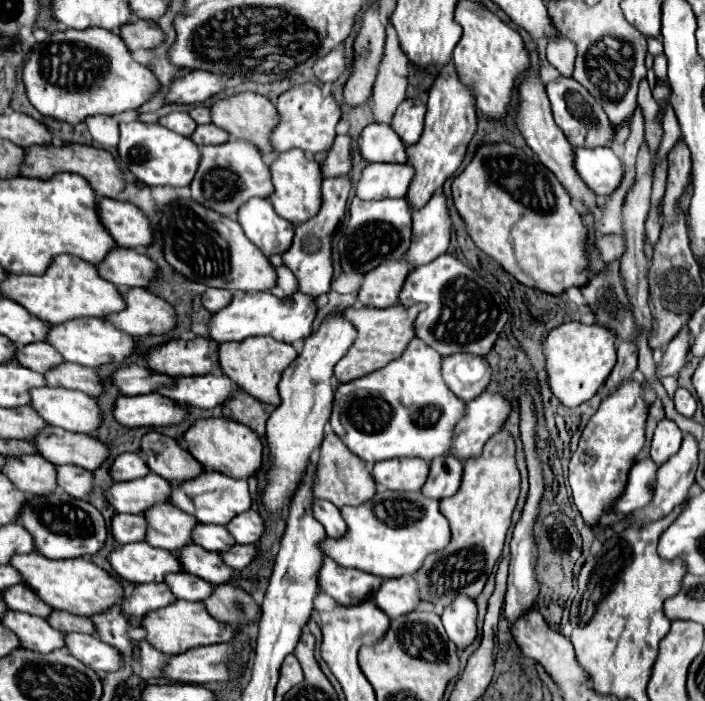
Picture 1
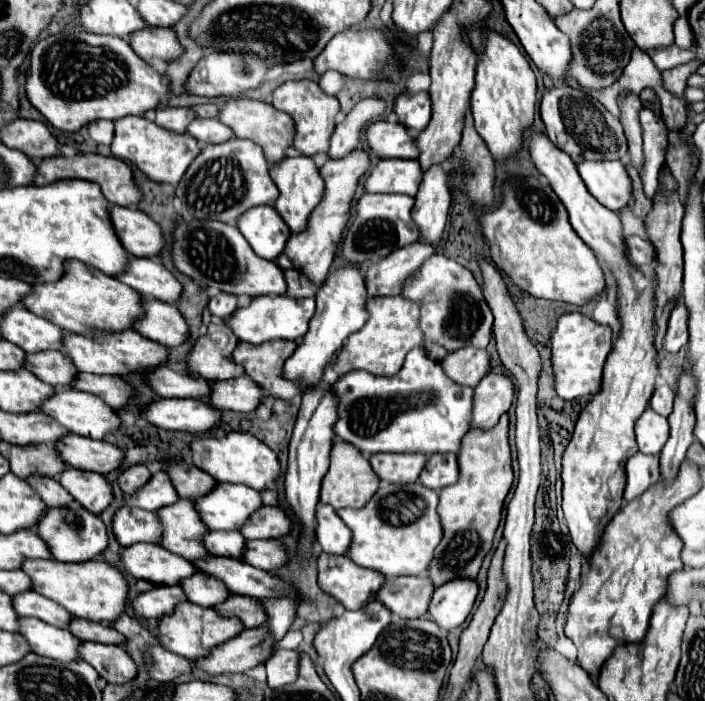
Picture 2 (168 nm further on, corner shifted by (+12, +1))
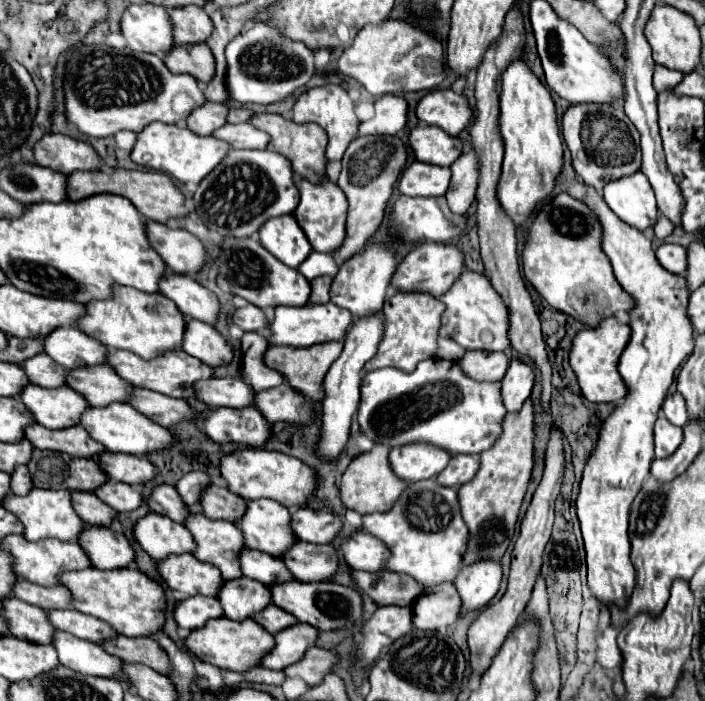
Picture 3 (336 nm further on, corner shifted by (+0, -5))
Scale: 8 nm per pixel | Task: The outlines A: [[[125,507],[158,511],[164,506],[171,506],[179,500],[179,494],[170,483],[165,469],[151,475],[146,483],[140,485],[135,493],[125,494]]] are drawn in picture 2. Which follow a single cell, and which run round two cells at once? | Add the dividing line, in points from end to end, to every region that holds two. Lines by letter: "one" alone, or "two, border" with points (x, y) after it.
A: one

